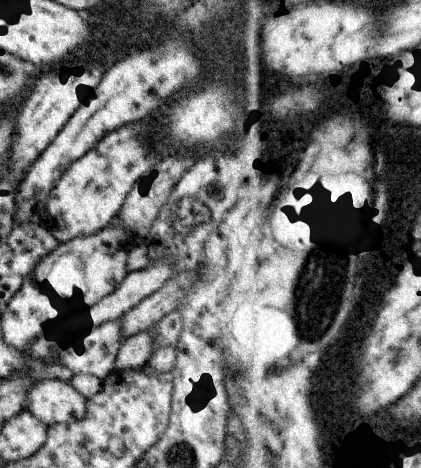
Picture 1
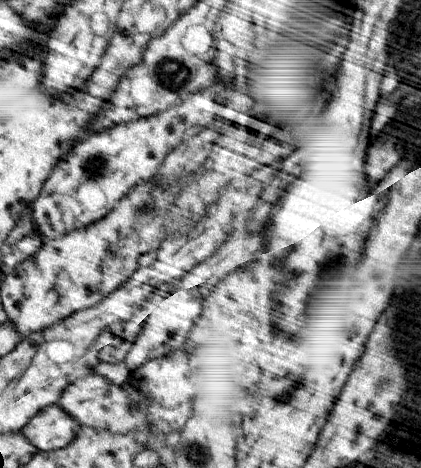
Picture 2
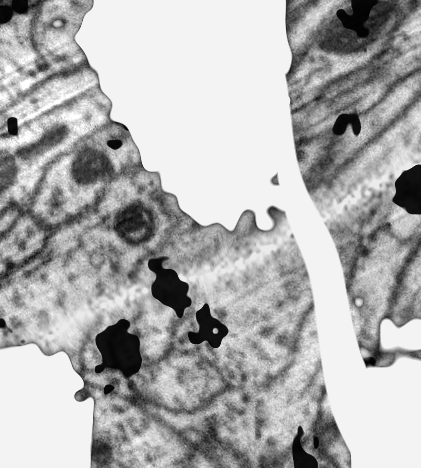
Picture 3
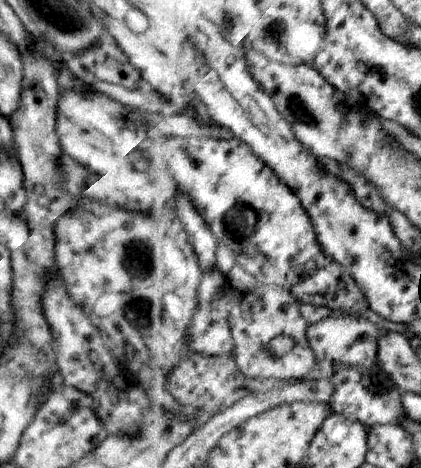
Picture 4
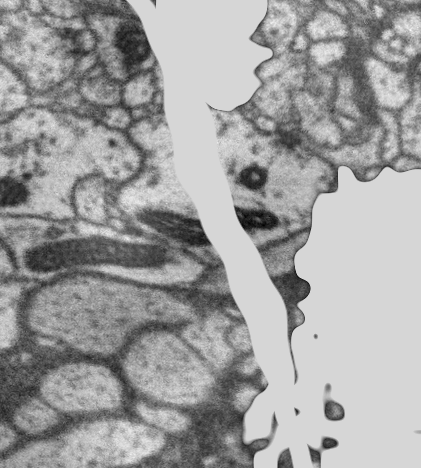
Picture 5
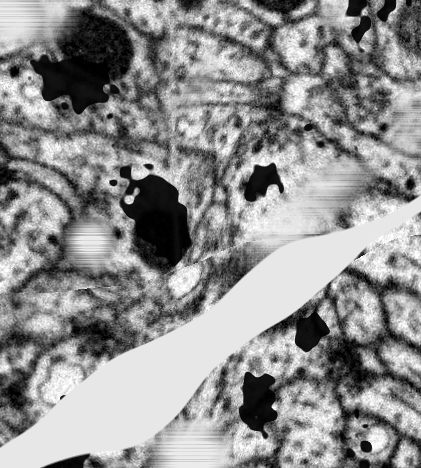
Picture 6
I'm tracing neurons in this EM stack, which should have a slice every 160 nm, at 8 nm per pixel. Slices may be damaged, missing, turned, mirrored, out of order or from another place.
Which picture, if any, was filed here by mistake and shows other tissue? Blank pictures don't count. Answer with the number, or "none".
5

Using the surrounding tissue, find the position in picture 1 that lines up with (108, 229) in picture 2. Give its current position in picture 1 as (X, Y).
(120, 221)

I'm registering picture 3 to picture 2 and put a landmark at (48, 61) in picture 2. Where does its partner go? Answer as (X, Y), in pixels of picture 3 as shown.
(27, 68)

